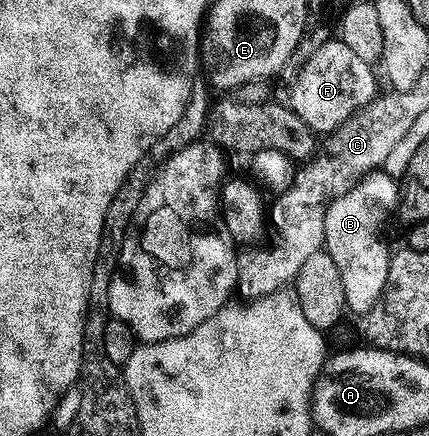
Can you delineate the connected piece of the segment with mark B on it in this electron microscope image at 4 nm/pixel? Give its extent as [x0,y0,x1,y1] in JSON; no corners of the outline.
[324,169,399,316]

